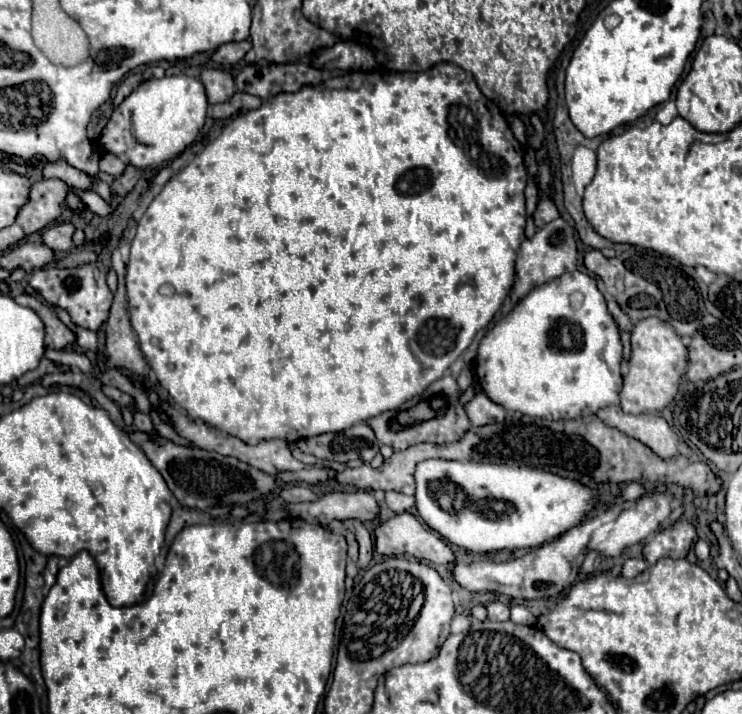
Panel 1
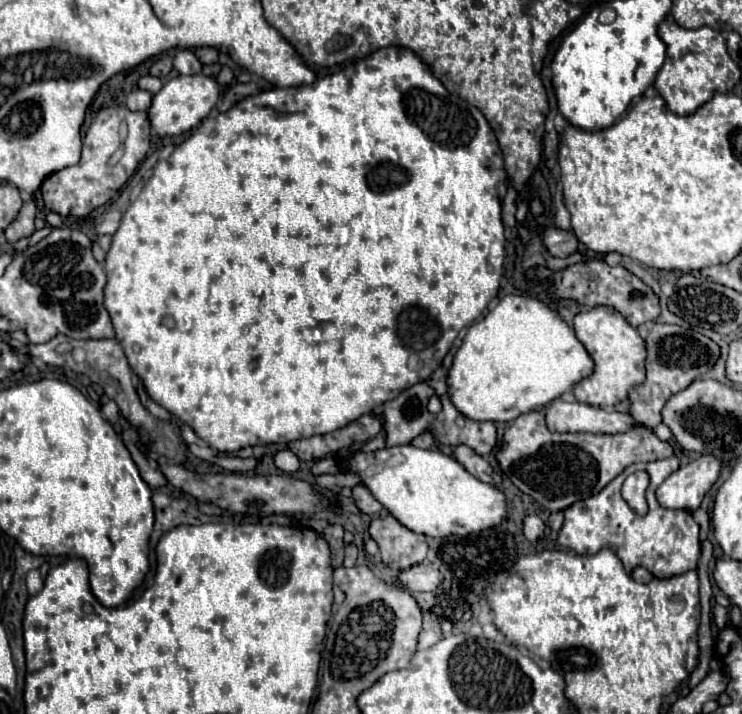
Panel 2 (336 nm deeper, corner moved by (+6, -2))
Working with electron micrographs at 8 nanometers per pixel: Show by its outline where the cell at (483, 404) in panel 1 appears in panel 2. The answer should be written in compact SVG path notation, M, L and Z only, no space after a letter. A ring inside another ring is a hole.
M442 396L442 412L434 414L430 420L430 430L436 440L444 446L458 446L466 444L480 456L490 456L496 450L498 436L494 422L476 422L460 414L448 396Z

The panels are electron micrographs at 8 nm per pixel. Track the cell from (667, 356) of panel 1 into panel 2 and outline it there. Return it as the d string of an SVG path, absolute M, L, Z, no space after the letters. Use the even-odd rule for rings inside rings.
M596 306L574 316L574 332L576 338L584 344L586 352L594 360L594 370L590 376L574 384L572 394L578 402L600 406L600 408L614 408L620 400L628 398L628 392L638 386L644 378L644 362L646 362L646 344L632 328L622 314L610 310L610 306Z

